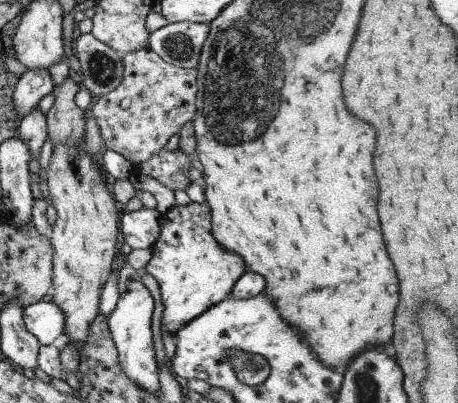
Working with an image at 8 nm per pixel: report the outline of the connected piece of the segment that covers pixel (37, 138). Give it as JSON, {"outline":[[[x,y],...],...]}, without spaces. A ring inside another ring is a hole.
{"outline":[[[38,106],[33,107],[18,123],[18,137],[30,148],[31,154],[38,159],[47,134],[47,115]]]}

